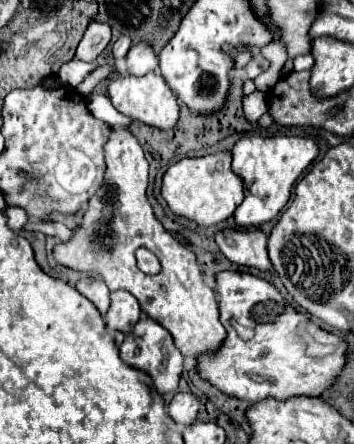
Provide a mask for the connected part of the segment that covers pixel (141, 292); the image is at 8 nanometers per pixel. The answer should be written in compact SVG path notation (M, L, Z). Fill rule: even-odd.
M115 128L111 132L105 144L105 162L105 180L95 196L91 196L73 236L53 248L55 262L103 278L109 290L131 292L139 300L141 310L173 334L175 346L183 356L197 358L205 350L219 348L225 340L225 328L219 322L215 294L205 286L195 254L177 242L153 216L153 208L145 196L149 164L143 148L127 128ZM139 246L145 246L159 258L159 274L143 274L137 268L135 250Z

